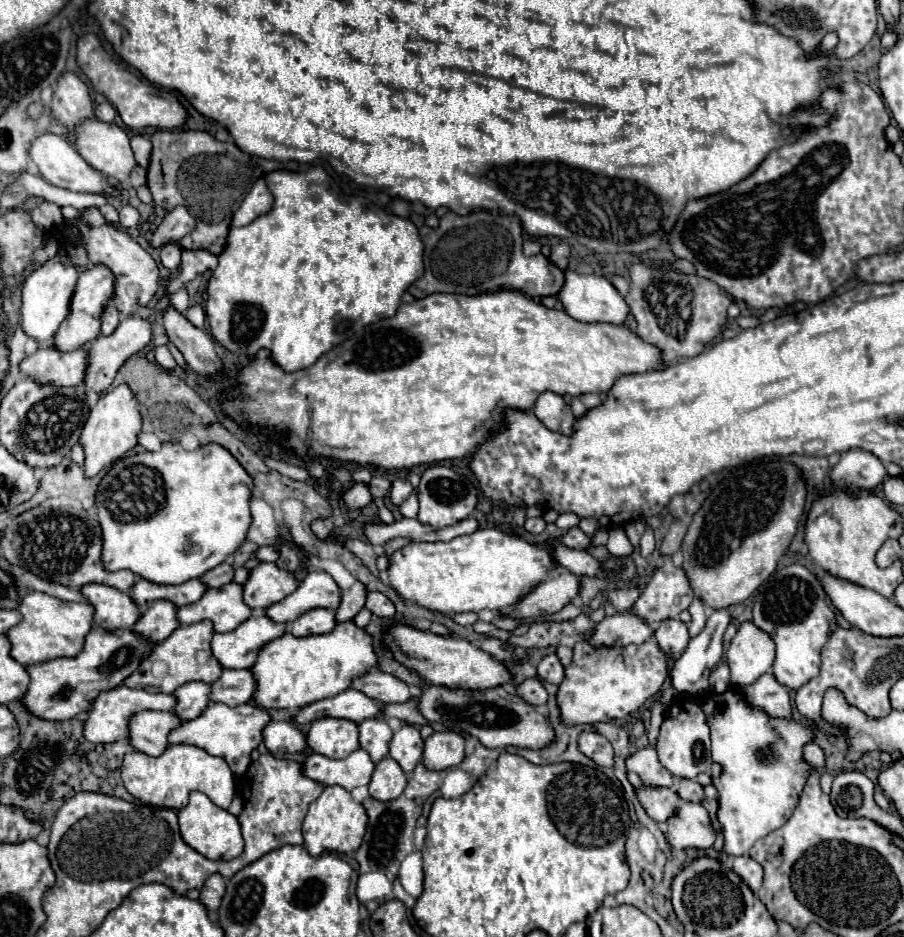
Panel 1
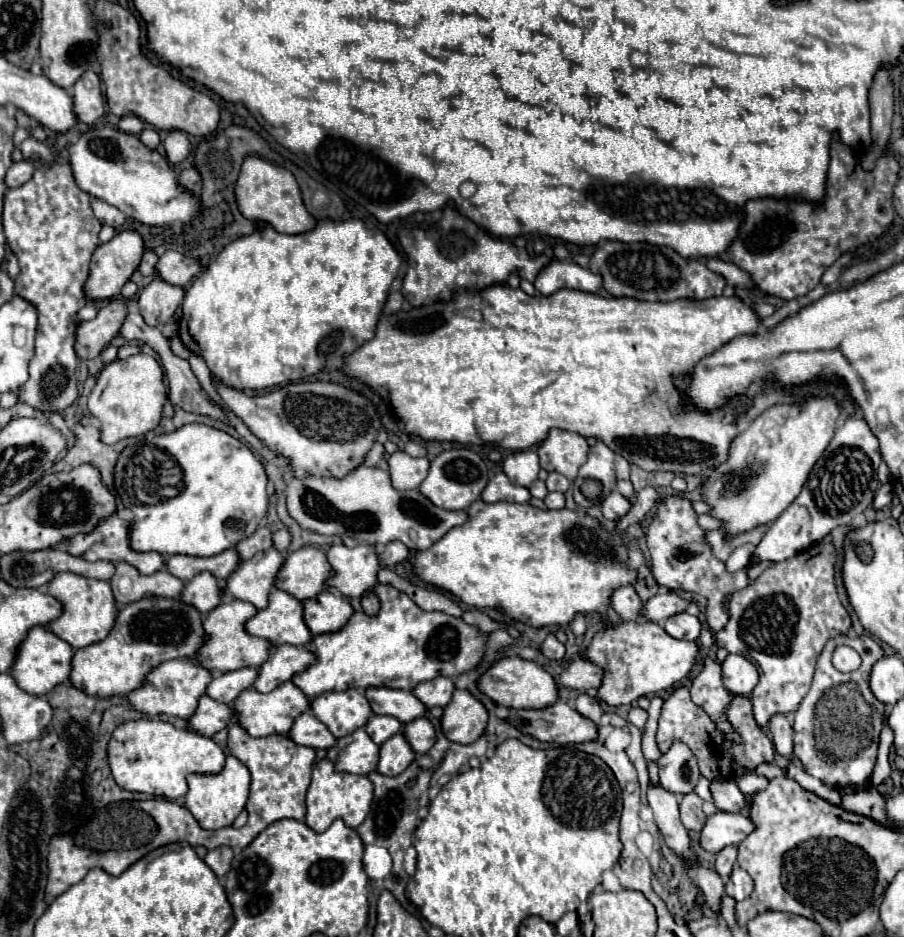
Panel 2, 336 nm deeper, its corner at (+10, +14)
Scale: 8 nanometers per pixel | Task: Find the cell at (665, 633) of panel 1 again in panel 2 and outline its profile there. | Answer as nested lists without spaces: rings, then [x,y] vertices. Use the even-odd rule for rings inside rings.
[[[688,612],[682,614],[674,614],[664,622],[664,630],[672,636],[672,638],[680,638],[680,640],[696,640],[700,636],[700,620],[696,616],[690,616]]]

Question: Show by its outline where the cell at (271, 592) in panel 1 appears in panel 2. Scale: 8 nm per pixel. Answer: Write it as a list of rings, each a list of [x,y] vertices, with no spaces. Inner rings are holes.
[[[304,546],[286,556],[286,562],[278,574],[276,588],[308,600],[326,590],[326,580],[334,576],[334,570],[326,558],[326,552],[316,546]]]

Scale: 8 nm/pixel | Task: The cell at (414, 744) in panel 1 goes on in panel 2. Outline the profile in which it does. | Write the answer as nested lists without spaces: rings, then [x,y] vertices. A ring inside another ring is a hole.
[[[418,718],[410,724],[404,726],[404,736],[408,738],[410,746],[418,752],[418,754],[424,754],[428,752],[434,742],[436,742],[436,730],[434,730],[434,724],[428,720],[428,718]]]

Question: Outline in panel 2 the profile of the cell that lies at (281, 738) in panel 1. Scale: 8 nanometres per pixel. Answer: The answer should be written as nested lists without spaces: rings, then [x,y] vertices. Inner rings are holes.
[[[304,712],[296,718],[296,722],[290,730],[290,738],[296,744],[310,746],[314,750],[328,750],[336,742],[332,732],[310,712]]]

